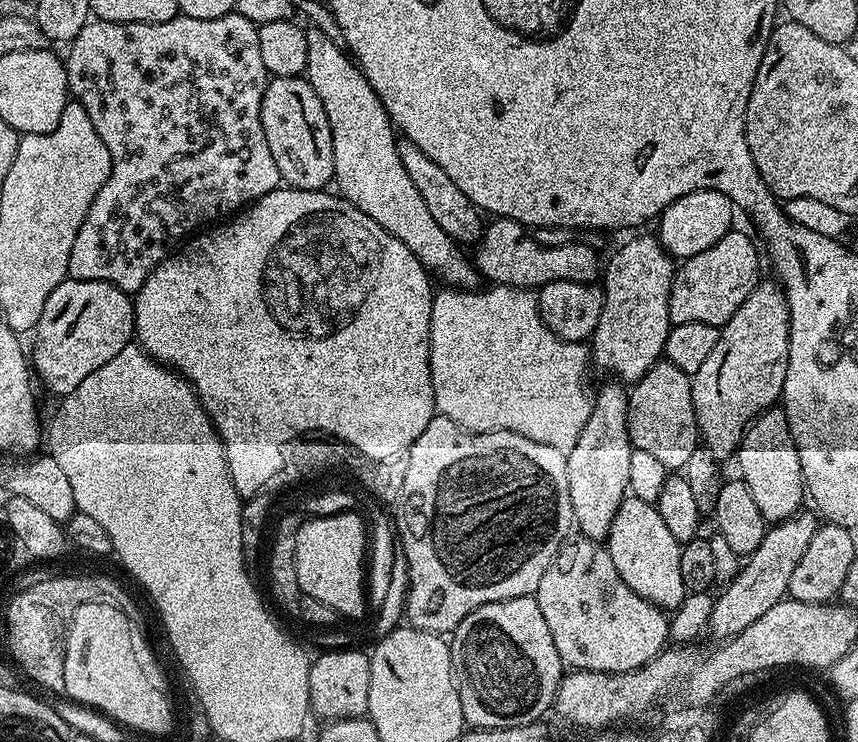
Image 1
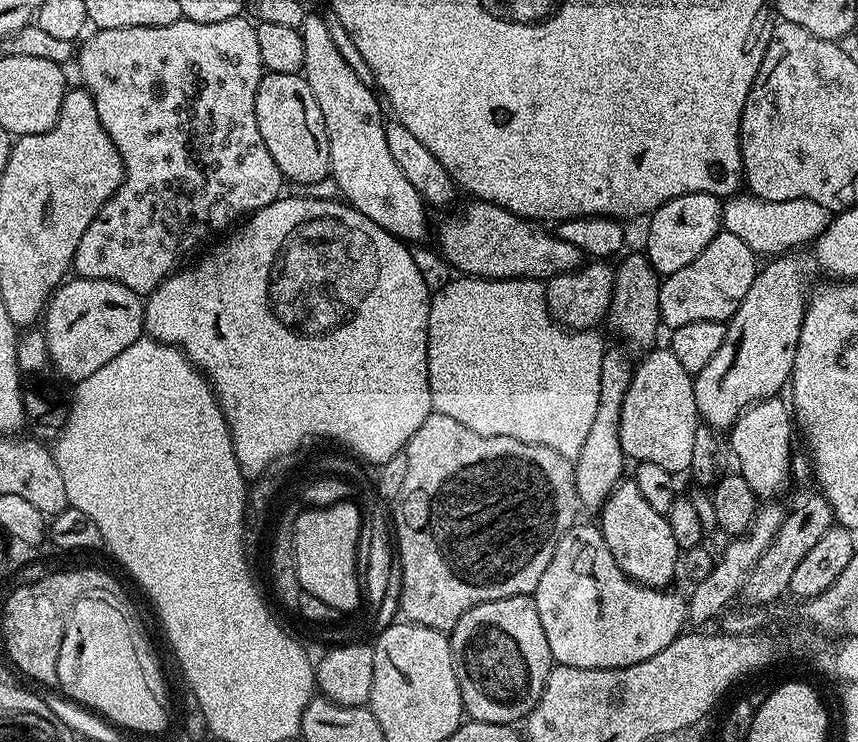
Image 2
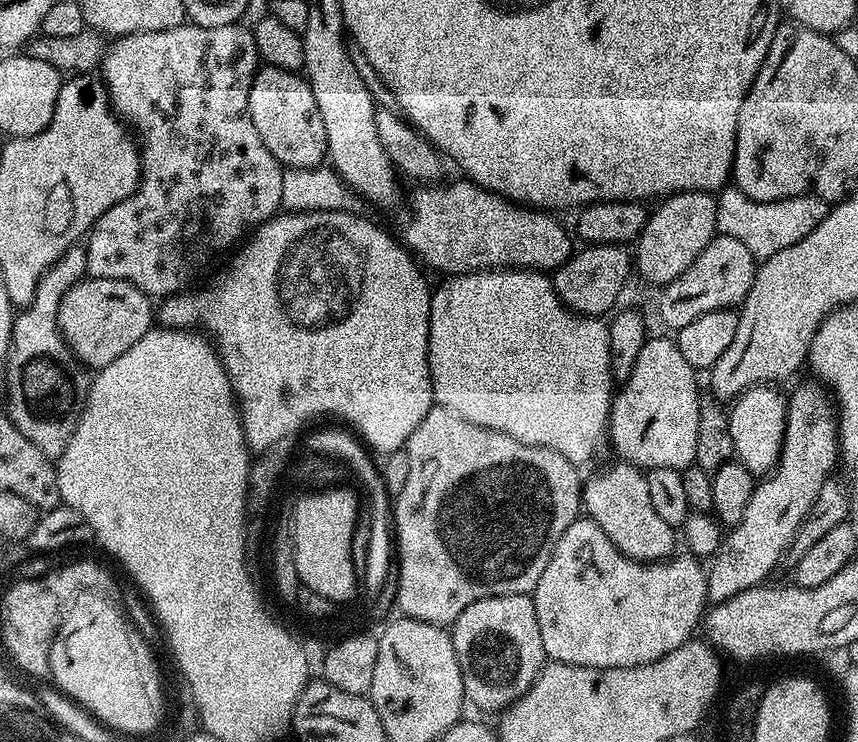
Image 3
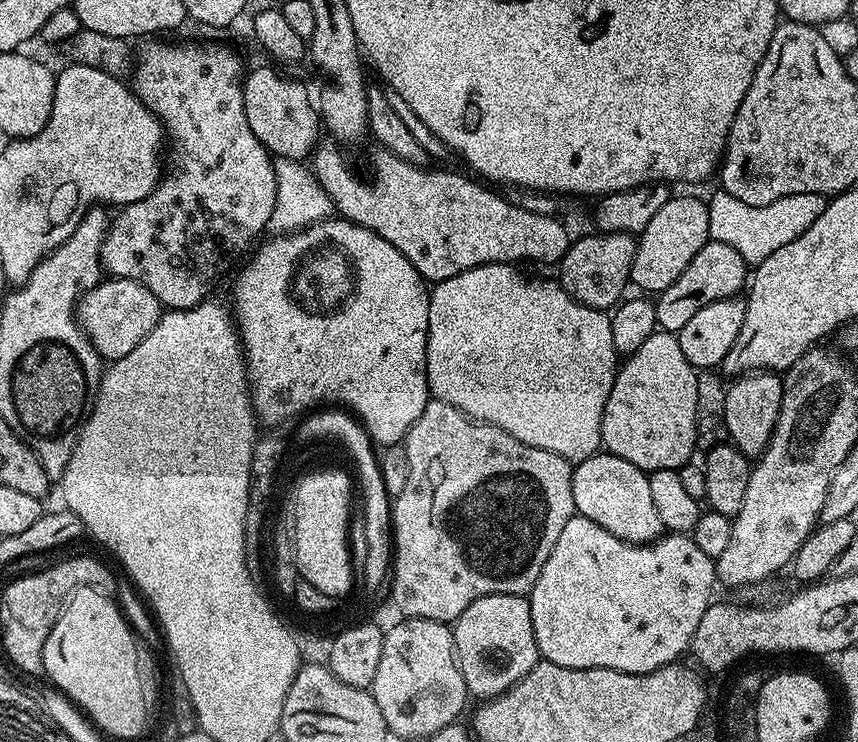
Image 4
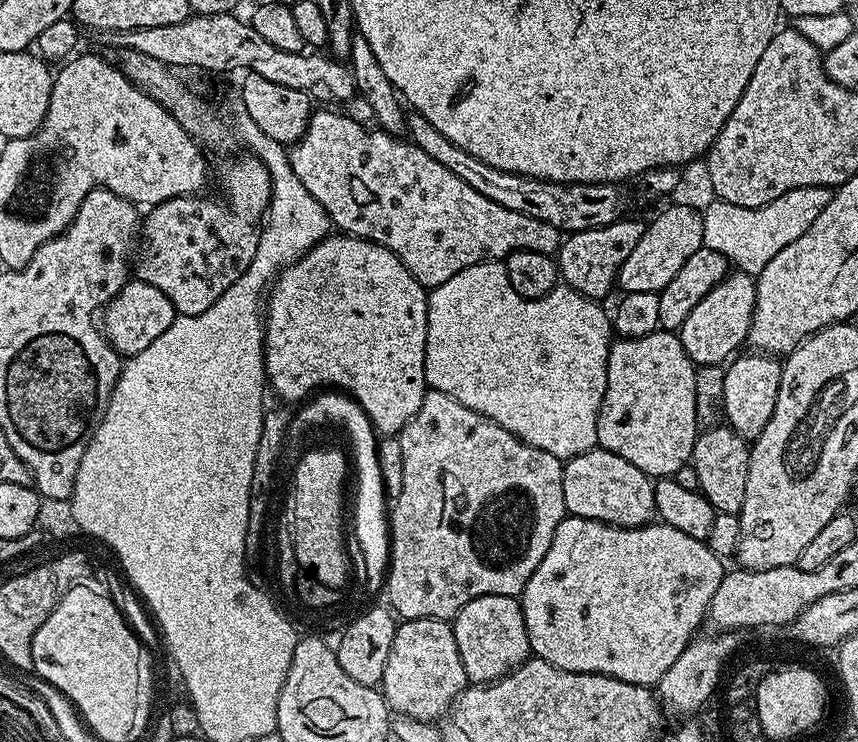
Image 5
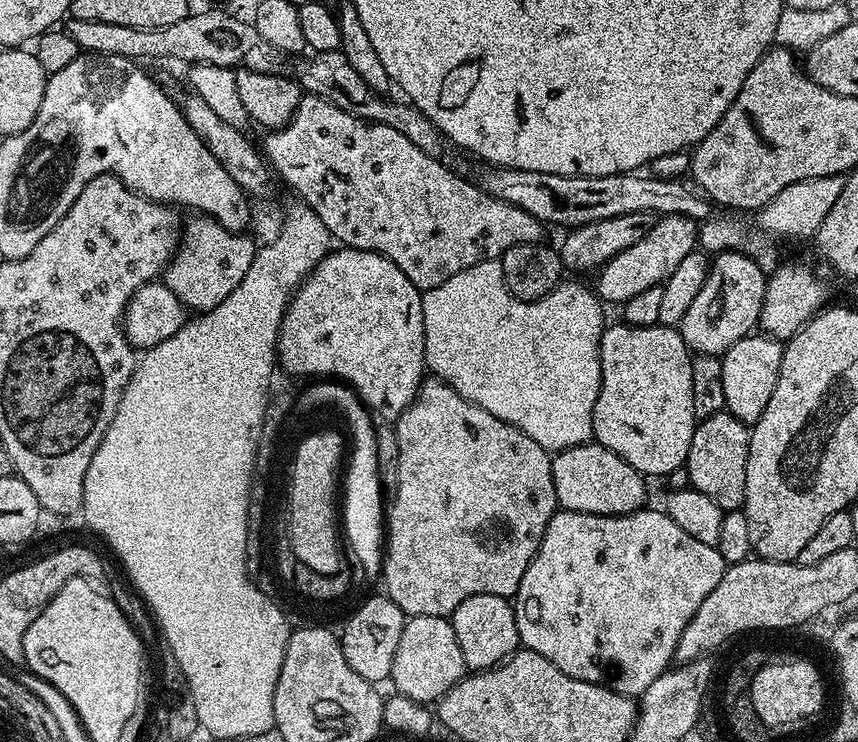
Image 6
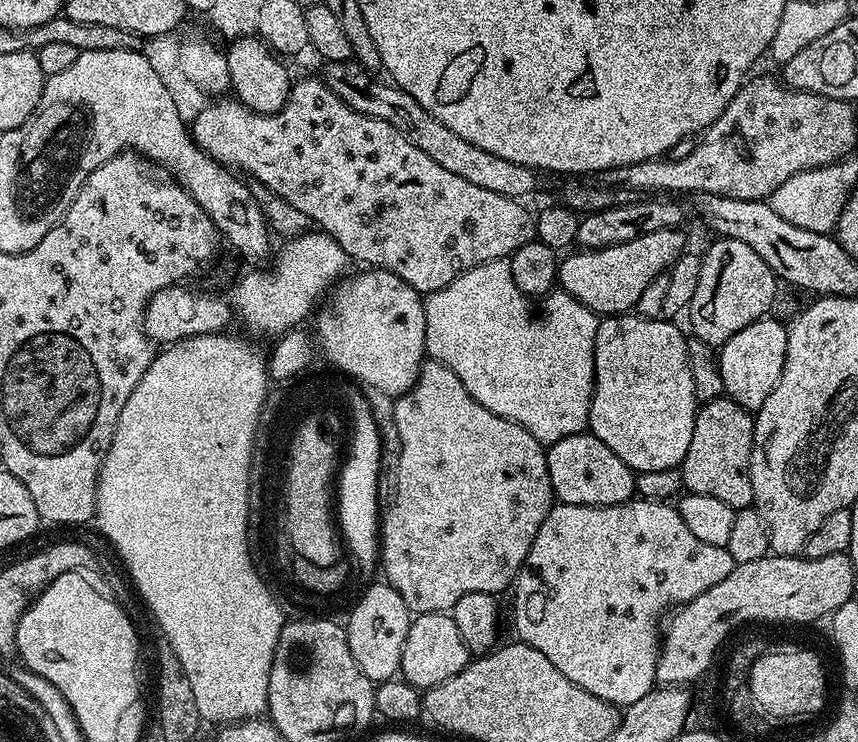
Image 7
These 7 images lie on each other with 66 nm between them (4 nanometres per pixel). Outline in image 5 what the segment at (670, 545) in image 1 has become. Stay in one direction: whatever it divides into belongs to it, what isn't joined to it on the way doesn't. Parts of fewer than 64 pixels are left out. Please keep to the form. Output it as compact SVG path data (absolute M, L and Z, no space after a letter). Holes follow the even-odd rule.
M597 446L588 452L563 461L563 466L562 498L567 515L581 516L591 520L605 520L607 524L616 524L620 528L641 528L644 524L653 523L656 516L656 503L654 502L656 485L653 477L638 470L638 466L633 466L631 462L626 462L626 458L618 458L618 454Z

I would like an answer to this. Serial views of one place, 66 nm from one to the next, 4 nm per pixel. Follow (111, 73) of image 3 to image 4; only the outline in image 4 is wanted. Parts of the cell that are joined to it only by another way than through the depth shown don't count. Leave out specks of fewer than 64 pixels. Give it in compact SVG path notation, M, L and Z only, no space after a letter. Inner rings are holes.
M156 42L145 43L148 45L141 52L139 50L138 55L135 57L134 71L130 76L130 87L136 93L136 97L164 125L166 140L170 148L172 144L172 164L176 169L169 176L167 173L149 196L133 204L125 204L117 211L120 212L117 216L115 213L106 238L102 242L100 262L103 271L109 277L117 280L133 280L142 286L146 286L146 290L150 290L150 294L154 294L154 298L158 298L158 302L165 309L197 308L199 304L204 303L205 300L213 295L212 287L232 267L235 269L253 251L257 241L265 235L268 223L270 222L270 214L274 214L274 198L278 195L278 182L274 180L274 166L272 165L274 157L267 148L262 146L262 142L258 142L254 130L250 130L250 122L246 122L246 106L244 105L246 67L244 68L244 64L240 61L238 53L231 52L228 48L183 48L180 44L152 43Z

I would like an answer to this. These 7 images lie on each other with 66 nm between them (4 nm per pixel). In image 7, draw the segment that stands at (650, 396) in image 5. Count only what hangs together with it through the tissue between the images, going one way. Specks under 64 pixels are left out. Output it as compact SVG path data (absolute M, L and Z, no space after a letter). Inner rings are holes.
M621 314L619 316L604 316L598 326L598 334L594 338L594 391L590 402L590 414L588 415L588 428L593 436L597 436L626 466L630 466L633 472L668 472L671 468L679 469L686 458L686 450L690 450L690 438L694 438L694 422L698 411L698 401L694 394L694 378L690 378L690 358L688 357L688 340L680 333L680 328L668 318L652 319L637 314Z

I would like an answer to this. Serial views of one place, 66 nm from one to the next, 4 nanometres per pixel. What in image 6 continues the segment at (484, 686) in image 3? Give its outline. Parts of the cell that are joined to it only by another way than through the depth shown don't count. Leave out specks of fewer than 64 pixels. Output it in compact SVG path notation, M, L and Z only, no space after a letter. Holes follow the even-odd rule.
M478 594L474 598L466 598L466 602L452 612L450 619L454 634L458 634L458 646L462 646L462 658L469 669L495 668L521 647L516 610L511 599Z

